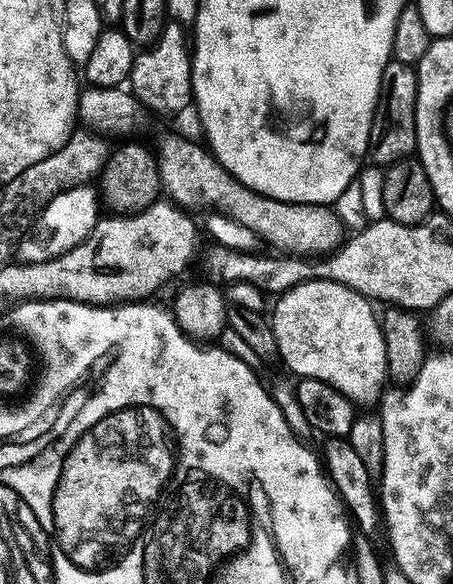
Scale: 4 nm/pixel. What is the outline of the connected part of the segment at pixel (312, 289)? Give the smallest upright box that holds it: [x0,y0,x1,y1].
[270,281,386,403]

